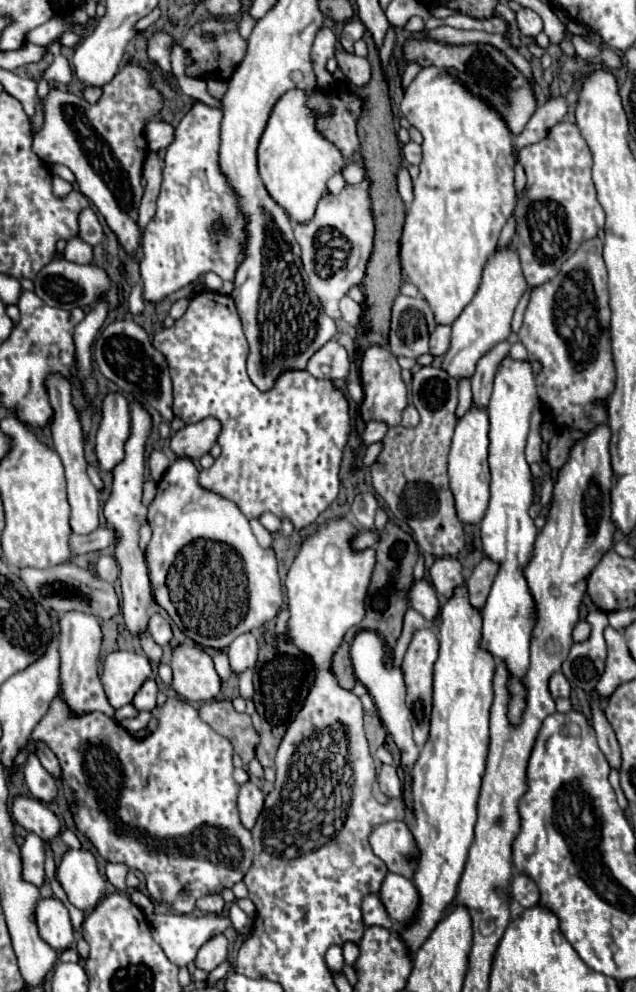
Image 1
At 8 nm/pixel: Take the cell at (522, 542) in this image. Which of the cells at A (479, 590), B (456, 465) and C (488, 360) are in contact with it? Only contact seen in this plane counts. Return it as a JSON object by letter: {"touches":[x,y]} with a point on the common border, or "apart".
{"A":{"touches":[493,579]},"B":{"touches":[488,464]},"C":{"touches":[493,377]}}

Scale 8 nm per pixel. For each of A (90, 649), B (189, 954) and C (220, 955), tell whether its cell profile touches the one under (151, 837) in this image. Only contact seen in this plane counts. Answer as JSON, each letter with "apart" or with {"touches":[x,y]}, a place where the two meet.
{"A":{"touches":[84,714]},"B":{"touches":[182,913]},"C":"apart"}

